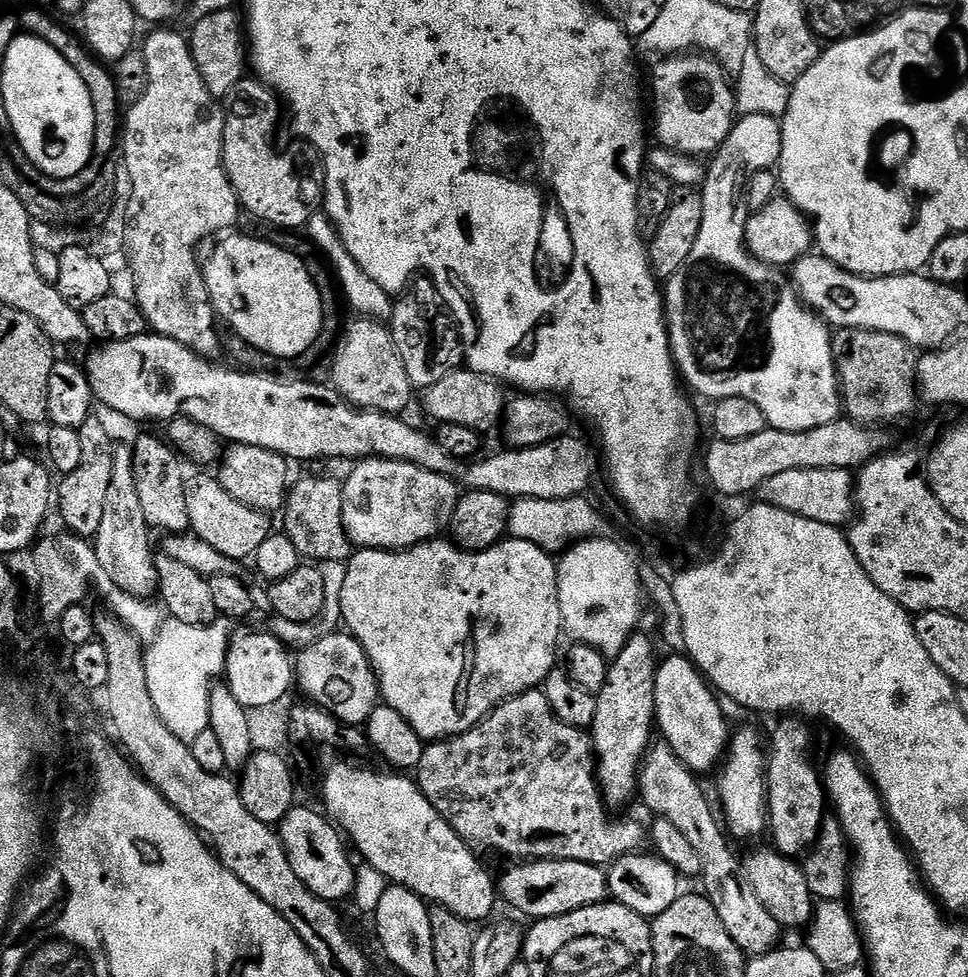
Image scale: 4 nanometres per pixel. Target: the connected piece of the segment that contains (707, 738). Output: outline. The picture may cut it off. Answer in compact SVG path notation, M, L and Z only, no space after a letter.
M683 655L659 663L655 678L656 724L665 743L692 771L703 774L713 770L725 757L730 744L730 731L715 691L696 671L694 663Z

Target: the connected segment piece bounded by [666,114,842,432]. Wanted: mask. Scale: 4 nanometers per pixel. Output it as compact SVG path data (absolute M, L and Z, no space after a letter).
M766 114L741 115L732 125L726 142L711 157L706 168L706 175L702 185L702 230L698 230L698 242L694 242L694 250L690 250L690 258L686 265L687 271L692 271L692 277L685 288L667 289L666 292L666 319L668 322L668 338L672 341L672 358L676 362L679 375L683 383L688 384L700 396L709 396L712 402L726 398L746 398L768 416L768 427L778 430L814 430L818 426L826 426L831 420L837 419L842 412L840 399L840 381L836 378L836 363L832 360L832 337L829 325L825 324L811 308L807 307L787 275L779 267L764 264L755 258L745 244L744 231L747 230L748 216L736 216L736 207L742 204L742 189L756 171L775 169L782 154L782 130L780 120Z

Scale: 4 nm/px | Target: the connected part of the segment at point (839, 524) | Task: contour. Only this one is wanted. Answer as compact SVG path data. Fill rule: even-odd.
M846 468L786 470L760 487L758 496L763 503L778 506L778 510L790 510L790 514L811 518L813 522L822 522L838 529L843 529L857 511L854 476Z

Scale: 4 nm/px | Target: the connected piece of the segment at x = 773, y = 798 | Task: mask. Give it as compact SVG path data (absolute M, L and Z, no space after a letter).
M784 718L772 732L772 749L766 752L766 828L772 832L771 847L780 855L800 858L811 849L820 837L820 827L826 815L826 789L821 769L812 761L812 732L800 718Z

